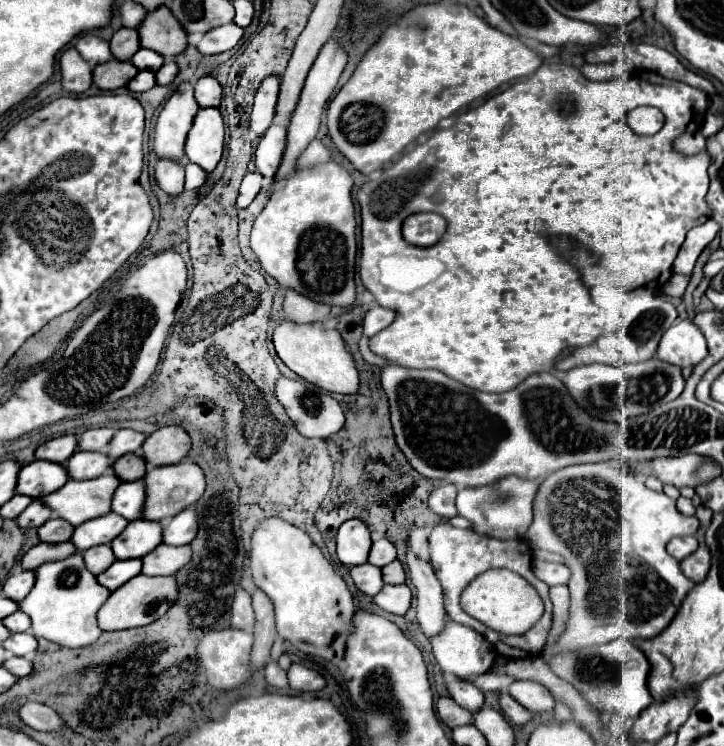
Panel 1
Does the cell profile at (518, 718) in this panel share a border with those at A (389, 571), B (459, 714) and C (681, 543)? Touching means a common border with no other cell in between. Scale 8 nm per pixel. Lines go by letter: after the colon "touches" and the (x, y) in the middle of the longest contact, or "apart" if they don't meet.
A: apart
B: apart
C: apart

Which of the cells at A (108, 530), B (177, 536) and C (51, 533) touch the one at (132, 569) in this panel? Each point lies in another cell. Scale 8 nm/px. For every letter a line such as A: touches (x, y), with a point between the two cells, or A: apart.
A: apart
B: apart
C: apart

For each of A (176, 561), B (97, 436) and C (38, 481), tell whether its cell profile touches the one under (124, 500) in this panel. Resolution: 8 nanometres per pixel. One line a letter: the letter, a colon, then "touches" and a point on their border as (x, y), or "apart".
A: apart
B: apart
C: apart

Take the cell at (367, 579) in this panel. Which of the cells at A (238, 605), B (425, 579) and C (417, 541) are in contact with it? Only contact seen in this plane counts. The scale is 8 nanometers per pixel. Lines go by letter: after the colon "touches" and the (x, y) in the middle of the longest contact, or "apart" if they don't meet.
A: apart
B: apart
C: apart

